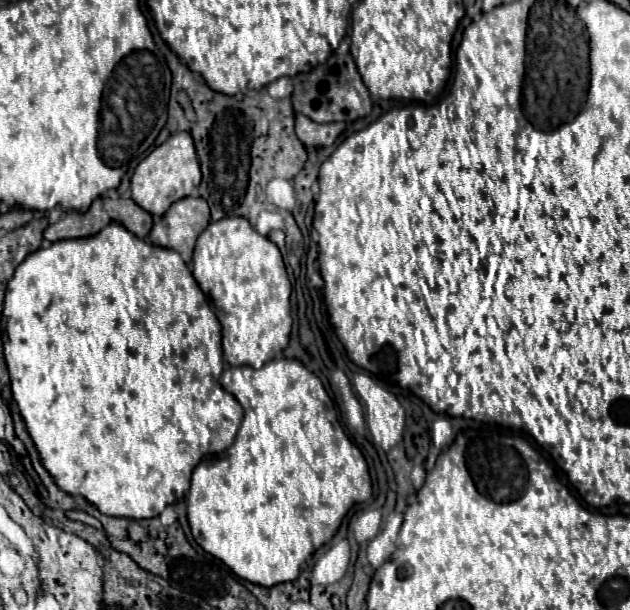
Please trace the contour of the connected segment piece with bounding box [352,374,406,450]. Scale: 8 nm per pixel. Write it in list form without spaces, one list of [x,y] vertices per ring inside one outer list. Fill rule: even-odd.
[[[356,374],[352,378],[352,384],[364,404],[366,422],[372,432],[372,438],[384,450],[390,450],[400,442],[404,432],[406,414],[402,404],[390,390],[374,382],[368,374]]]

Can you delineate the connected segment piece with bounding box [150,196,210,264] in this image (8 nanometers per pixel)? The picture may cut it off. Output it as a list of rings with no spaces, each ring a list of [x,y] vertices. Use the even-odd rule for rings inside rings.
[[[184,198],[172,204],[168,212],[156,220],[150,240],[158,246],[176,250],[186,264],[192,262],[196,238],[208,226],[210,208],[204,198]]]

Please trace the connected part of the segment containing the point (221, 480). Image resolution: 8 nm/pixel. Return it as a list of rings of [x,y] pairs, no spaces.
[[[280,358],[280,360],[272,360],[272,362],[264,364],[260,370],[254,370],[250,366],[232,366],[222,372],[220,384],[224,386],[224,390],[234,394],[234,398],[242,404],[244,420],[242,420],[242,426],[236,434],[236,440],[232,442],[232,446],[228,450],[224,450],[218,456],[204,456],[202,462],[194,468],[191,475],[190,492],[188,492],[188,522],[192,528],[192,536],[208,554],[222,560],[236,576],[240,576],[248,582],[254,582],[260,586],[272,586],[272,584],[296,580],[300,574],[300,566],[306,562],[306,558],[314,550],[318,550],[322,544],[332,540],[332,536],[340,528],[346,512],[354,504],[366,502],[372,496],[372,478],[368,472],[368,464],[366,464],[362,452],[346,438],[346,434],[338,422],[334,402],[330,400],[328,394],[324,396],[324,386],[322,386],[320,378],[316,374],[312,374],[310,370],[306,370],[300,360]]]

